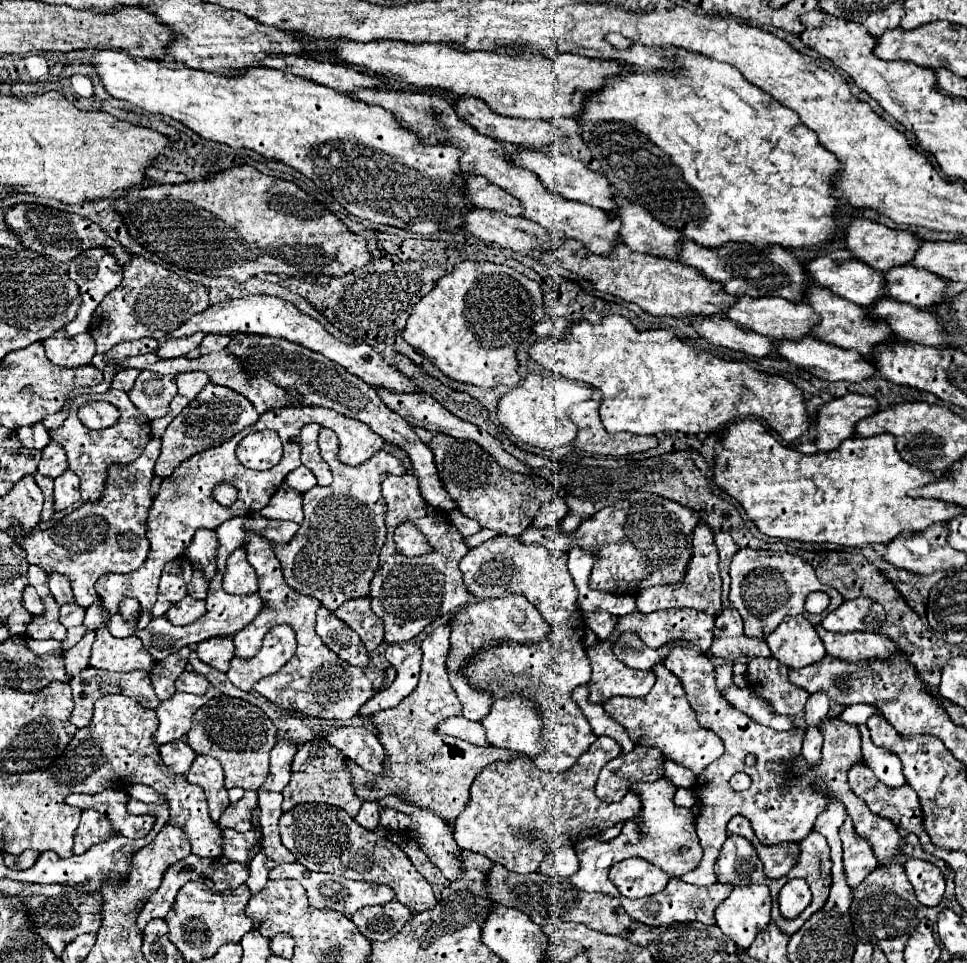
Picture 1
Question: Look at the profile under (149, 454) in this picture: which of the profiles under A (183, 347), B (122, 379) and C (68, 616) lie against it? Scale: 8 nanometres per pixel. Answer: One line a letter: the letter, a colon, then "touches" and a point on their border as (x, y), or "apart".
A: apart
B: apart
C: touches (79, 605)

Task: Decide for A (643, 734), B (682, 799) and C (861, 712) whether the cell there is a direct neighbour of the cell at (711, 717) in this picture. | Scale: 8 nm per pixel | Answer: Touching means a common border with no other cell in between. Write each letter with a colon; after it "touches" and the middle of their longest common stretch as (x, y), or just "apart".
A: touches (696, 718)
B: touches (693, 794)
C: touches (847, 722)

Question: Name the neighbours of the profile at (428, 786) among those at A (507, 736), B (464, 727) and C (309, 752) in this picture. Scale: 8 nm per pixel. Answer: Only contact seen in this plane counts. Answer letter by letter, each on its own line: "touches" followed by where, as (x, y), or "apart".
A: touches (505, 749)
B: touches (456, 736)
C: touches (351, 783)

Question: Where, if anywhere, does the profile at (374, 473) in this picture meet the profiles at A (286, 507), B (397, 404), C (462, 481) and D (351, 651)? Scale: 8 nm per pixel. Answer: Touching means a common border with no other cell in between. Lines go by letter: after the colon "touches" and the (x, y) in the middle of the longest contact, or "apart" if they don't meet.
A: touches (302, 509)
B: apart
C: apart
D: touches (327, 608)

